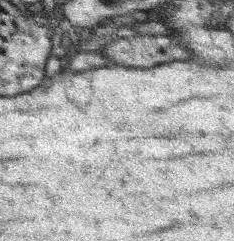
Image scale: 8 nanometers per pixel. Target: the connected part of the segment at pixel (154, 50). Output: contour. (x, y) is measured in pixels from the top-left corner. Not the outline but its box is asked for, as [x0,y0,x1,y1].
[101,35,192,68]

